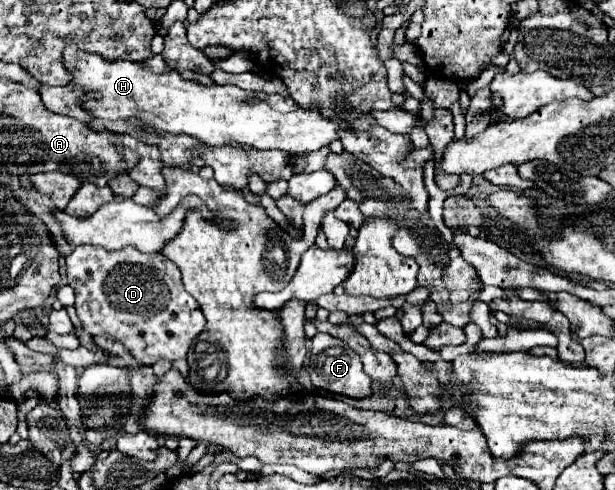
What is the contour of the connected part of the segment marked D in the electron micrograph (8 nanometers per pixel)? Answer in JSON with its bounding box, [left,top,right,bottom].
[66,247,206,365]

